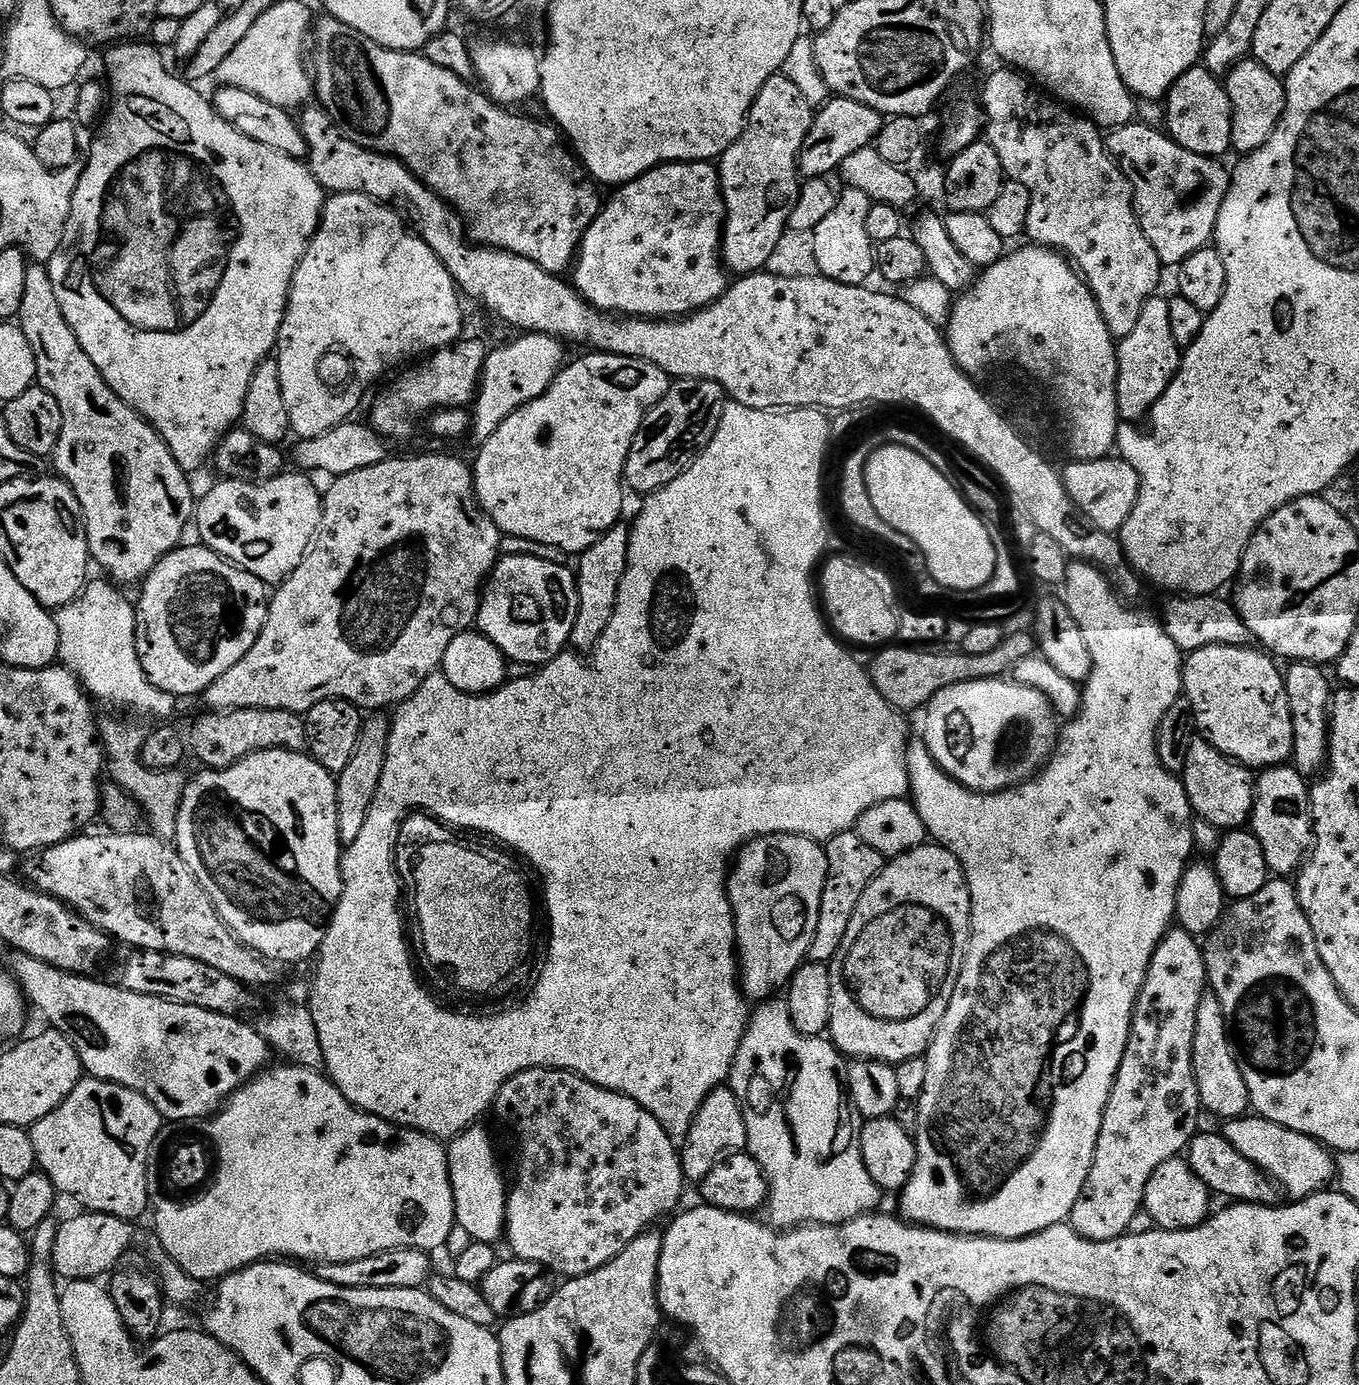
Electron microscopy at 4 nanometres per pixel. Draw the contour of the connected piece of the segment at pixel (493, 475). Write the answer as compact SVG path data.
M595 350L589 351L587 354L589 356L584 356L581 360L574 361L573 364L572 361L565 363L554 378L552 385L539 398L514 410L514 414L510 414L510 418L506 418L506 422L502 422L502 426L498 426L498 430L494 430L491 438L479 445L480 453L477 454L476 464L474 463L472 468L472 481L476 487L476 497L484 513L499 526L505 537L516 537L521 542L529 540L530 543L541 544L544 548L557 548L560 552L579 554L585 552L590 546L594 546L594 542L598 542L598 538L602 538L602 534L606 534L608 528L613 528L615 524L621 523L620 511L624 508L624 492L626 493L624 467L626 458L630 454L630 446L642 426L644 415L668 393L670 377L658 366L638 358Z

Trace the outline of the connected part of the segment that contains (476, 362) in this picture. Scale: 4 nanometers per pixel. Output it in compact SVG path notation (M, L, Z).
M461 338L447 348L440 348L421 359L417 368L401 371L396 381L384 392L384 397L372 408L371 427L393 441L404 440L437 408L462 408L475 401L484 369L486 348L476 340Z

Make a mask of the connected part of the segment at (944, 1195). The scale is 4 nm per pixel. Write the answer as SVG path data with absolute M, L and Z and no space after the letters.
M1069 563L1062 585L1062 599L1070 614L1074 614L1074 622L1082 626L1082 634L1086 634L1092 673L1083 685L1079 712L1063 725L1052 759L1037 775L1028 783L1007 788L1005 792L973 792L937 766L923 739L913 739L908 745L910 799L929 837L950 850L966 874L972 899L972 933L962 970L958 974L958 986L954 986L954 998L950 998L950 1006L946 1006L946 1014L932 1036L932 1043L928 1045L926 1086L918 1101L918 1130L914 1133L916 1165L910 1174L910 1182L906 1182L904 1191L899 1193L898 1212L903 1219L919 1224L921 1228L937 1228L940 1232L952 1232L956 1236L992 1236L996 1240L1017 1240L1038 1234L1055 1224L1063 1224L1071 1217L1074 1202L1078 1202L1082 1186L1086 1186L1086 1178L1092 1169L1106 1102L1122 1066L1126 1042L1132 1029L1132 1011L1136 1009L1136 999L1146 982L1154 950L1158 950L1162 938L1176 920L1178 890L1184 869L1193 859L1194 813L1186 798L1184 781L1162 766L1156 745L1156 731L1160 728L1162 718L1166 718L1166 710L1170 710L1170 706L1181 699L1184 690L1185 657L1180 647L1174 638L1170 638L1157 617L1155 620L1144 612L1132 613L1123 604L1125 601L1118 595L1109 577L1093 564Z

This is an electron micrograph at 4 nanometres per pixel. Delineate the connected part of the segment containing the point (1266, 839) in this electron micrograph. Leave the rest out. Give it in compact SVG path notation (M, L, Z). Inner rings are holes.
M1295 767L1266 768L1259 773L1250 830L1262 842L1269 873L1288 878L1299 872L1312 842L1312 797L1309 781Z

